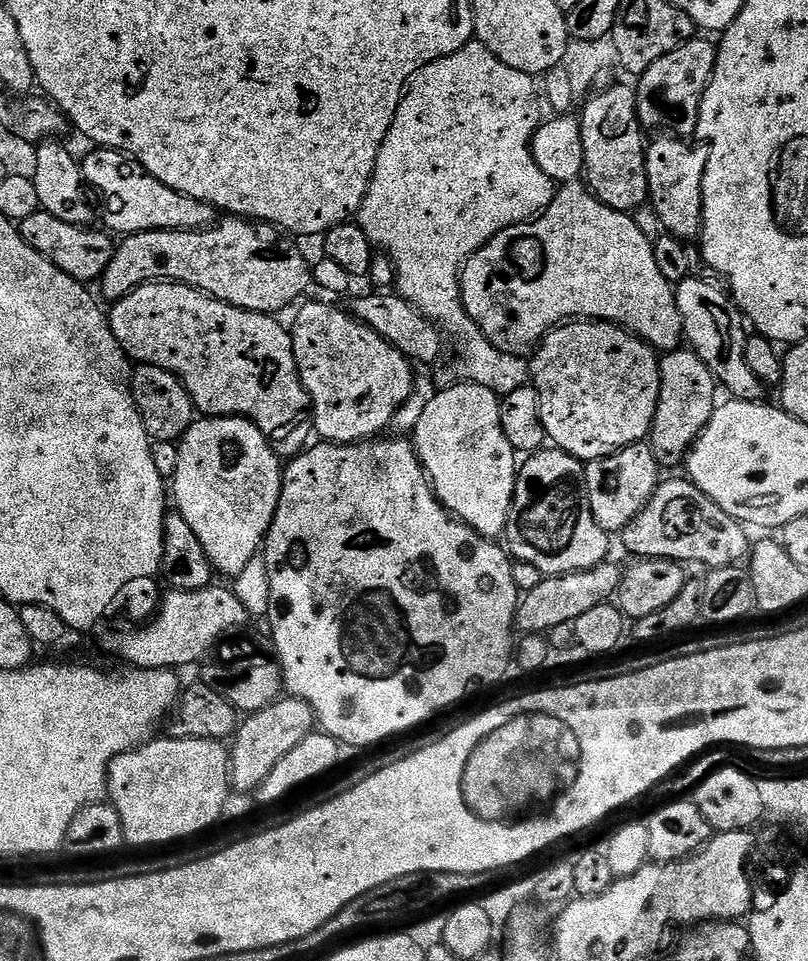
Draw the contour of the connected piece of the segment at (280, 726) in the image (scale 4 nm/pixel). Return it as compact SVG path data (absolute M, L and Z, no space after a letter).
M290 695L275 700L262 710L245 715L239 721L230 744L231 787L235 791L237 788L240 792L255 793L262 782L266 782L270 770L274 770L274 766L278 766L278 762L286 758L286 754L290 754L290 750L294 750L294 746L298 746L302 738L312 735L315 724L316 715L312 713L310 706L297 696Z

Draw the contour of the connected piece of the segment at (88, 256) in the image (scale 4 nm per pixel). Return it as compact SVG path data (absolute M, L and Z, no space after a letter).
M43 210L30 214L30 218L19 221L20 236L42 258L54 262L58 270L70 274L70 278L81 282L88 280L99 281L103 277L106 266L110 266L114 251L114 240L107 231L95 232L95 227L81 226L62 222L62 218L54 218L50 213Z

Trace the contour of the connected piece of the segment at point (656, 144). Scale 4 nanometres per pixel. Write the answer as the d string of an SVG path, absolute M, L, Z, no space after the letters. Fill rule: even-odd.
M664 134L661 140L656 140L646 148L646 178L648 179L648 199L650 206L658 214L660 227L667 235L675 236L677 240L692 242L699 237L704 226L704 203L702 202L702 178L706 170L708 153L703 147L691 148L691 143L680 138Z

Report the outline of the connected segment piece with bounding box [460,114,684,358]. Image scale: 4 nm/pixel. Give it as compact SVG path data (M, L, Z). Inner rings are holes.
M556 114L551 117L553 120L545 119L540 125L540 129L532 136L532 157L534 162L552 180L560 183L556 190L556 197L550 202L550 206L545 212L541 212L535 220L527 224L516 224L513 228L502 230L486 246L479 250L464 263L464 269L460 272L460 300L464 304L464 313L480 327L480 333L498 349L508 356L527 357L535 349L536 345L552 331L553 328L565 323L575 321L577 318L587 318L589 320L606 320L610 324L619 324L620 327L633 332L635 336L652 345L653 348L661 353L667 354L681 347L684 340L684 327L682 318L678 314L676 305L676 293L674 285L666 282L662 274L658 271L658 265L654 263L653 241L638 230L635 219L627 212L619 212L610 206L606 206L597 196L592 195L591 191L583 183L580 184L576 179L581 179L584 170L584 155L582 154L582 134L580 133L580 121L572 114Z

